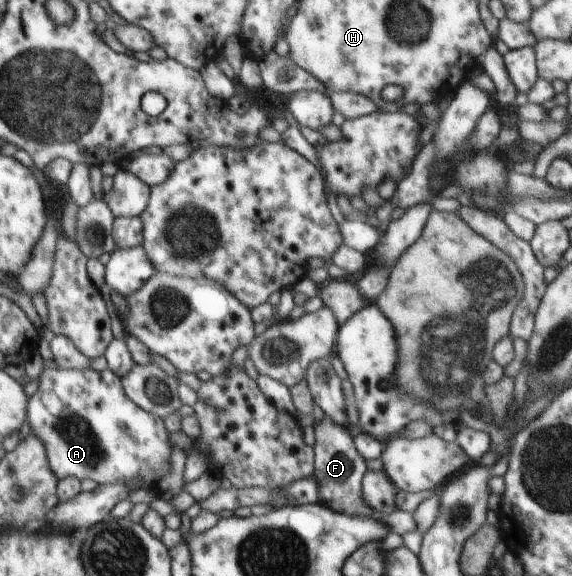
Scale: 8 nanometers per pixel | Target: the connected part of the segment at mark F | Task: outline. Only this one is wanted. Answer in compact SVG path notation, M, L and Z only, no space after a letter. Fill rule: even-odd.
M325 416L322 423L314 425L316 443L314 447L314 472L312 478L318 487L318 501L334 512L350 516L371 516L382 524L385 524L391 532L405 534L415 532L418 525L415 516L411 512L395 510L390 514L382 514L380 511L371 509L364 500L362 481L368 470L357 449L355 449L354 438L348 431L337 425L330 417Z

